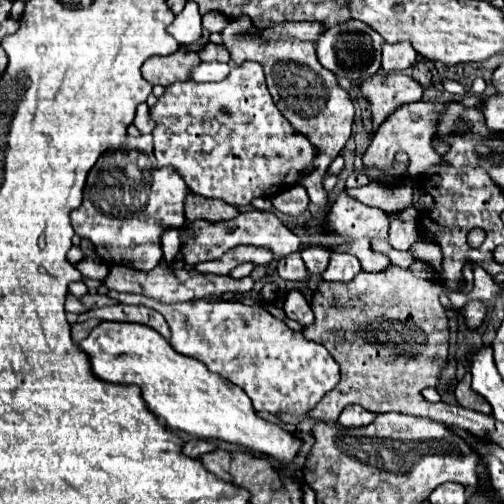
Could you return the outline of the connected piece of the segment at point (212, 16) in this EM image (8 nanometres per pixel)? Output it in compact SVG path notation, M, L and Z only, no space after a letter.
M207 13L205 15L205 29L209 33L219 33L227 25L227 19L221 13Z

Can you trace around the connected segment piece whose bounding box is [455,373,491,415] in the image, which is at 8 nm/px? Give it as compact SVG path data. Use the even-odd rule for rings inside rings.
M469 373L457 383L455 395L457 395L459 405L473 409L473 411L479 411L479 413L485 413L485 415L491 415L491 405L471 389L471 375Z

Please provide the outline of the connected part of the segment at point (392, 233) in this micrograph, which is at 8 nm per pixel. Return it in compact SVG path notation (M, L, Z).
M394 220L390 223L388 241L393 249L409 251L411 243L415 243L419 237L417 225L401 220Z

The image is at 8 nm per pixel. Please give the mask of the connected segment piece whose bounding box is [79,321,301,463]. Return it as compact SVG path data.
M103 321L85 337L79 347L91 359L91 371L97 379L121 385L139 385L147 407L171 429L185 431L199 439L221 439L243 445L253 451L275 457L279 463L289 463L301 441L283 431L279 425L259 419L253 411L251 399L241 387L211 373L201 361L183 357L157 331L135 323Z

